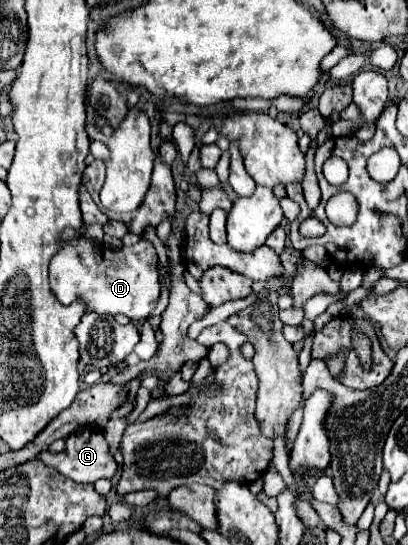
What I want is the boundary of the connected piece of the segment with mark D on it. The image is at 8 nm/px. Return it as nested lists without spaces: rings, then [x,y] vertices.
[[[86,239],[78,243],[64,243],[56,253],[56,259],[50,261],[50,287],[64,305],[82,299],[88,311],[110,315],[122,313],[132,321],[148,319],[160,299],[158,255],[146,239],[122,249],[96,247]]]

